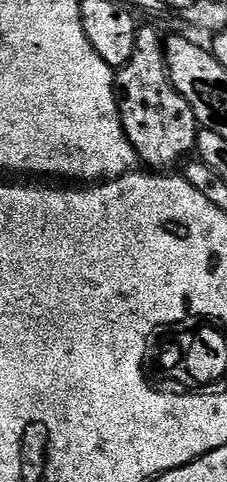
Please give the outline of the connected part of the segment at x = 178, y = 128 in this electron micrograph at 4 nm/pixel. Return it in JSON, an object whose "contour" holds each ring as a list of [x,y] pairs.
{"contour":[[[138,27],[131,62],[116,69],[115,91],[123,130],[146,169],[176,169],[173,167],[177,163],[180,165],[186,159],[184,156],[196,149],[199,125],[187,98],[183,98],[171,82],[165,65],[162,33],[157,33],[153,28]]]}

